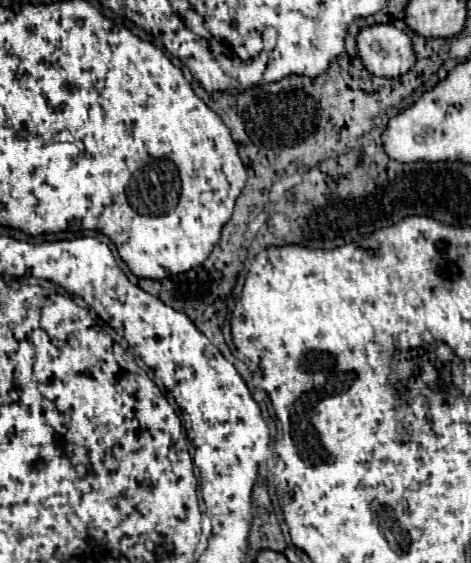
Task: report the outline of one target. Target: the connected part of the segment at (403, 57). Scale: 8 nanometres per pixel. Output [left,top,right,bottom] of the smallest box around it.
[357,25,415,79]

